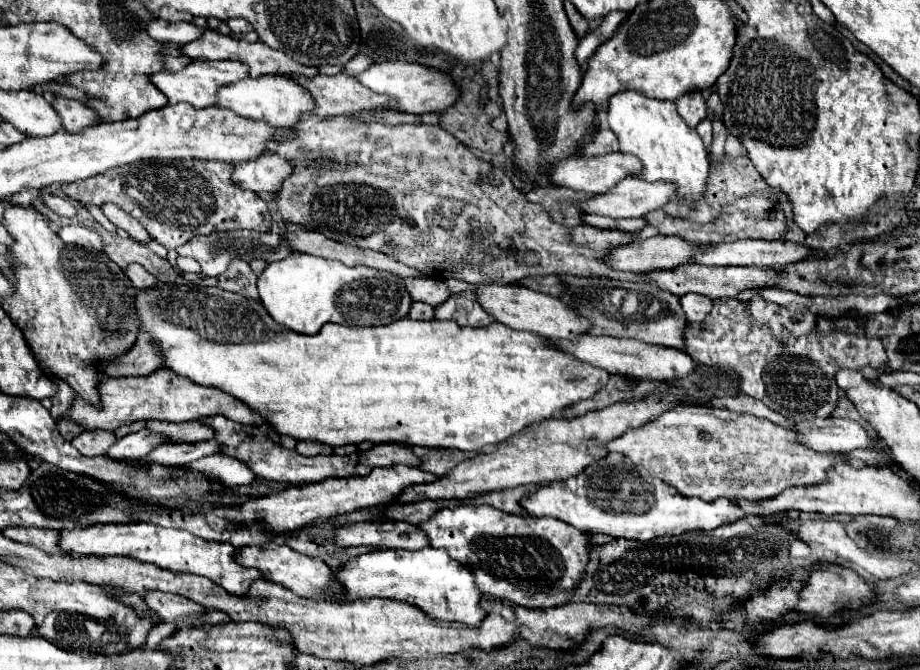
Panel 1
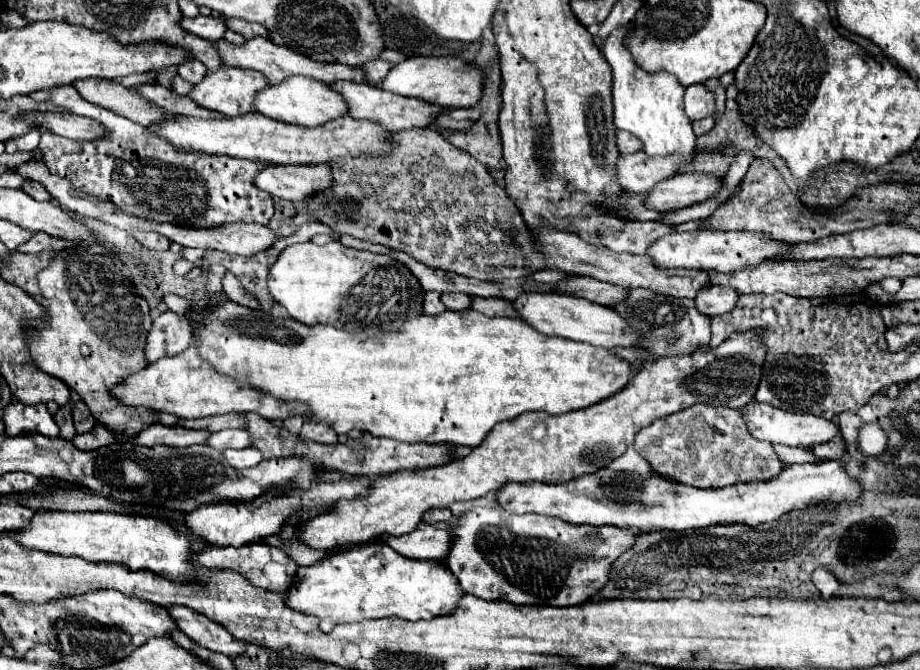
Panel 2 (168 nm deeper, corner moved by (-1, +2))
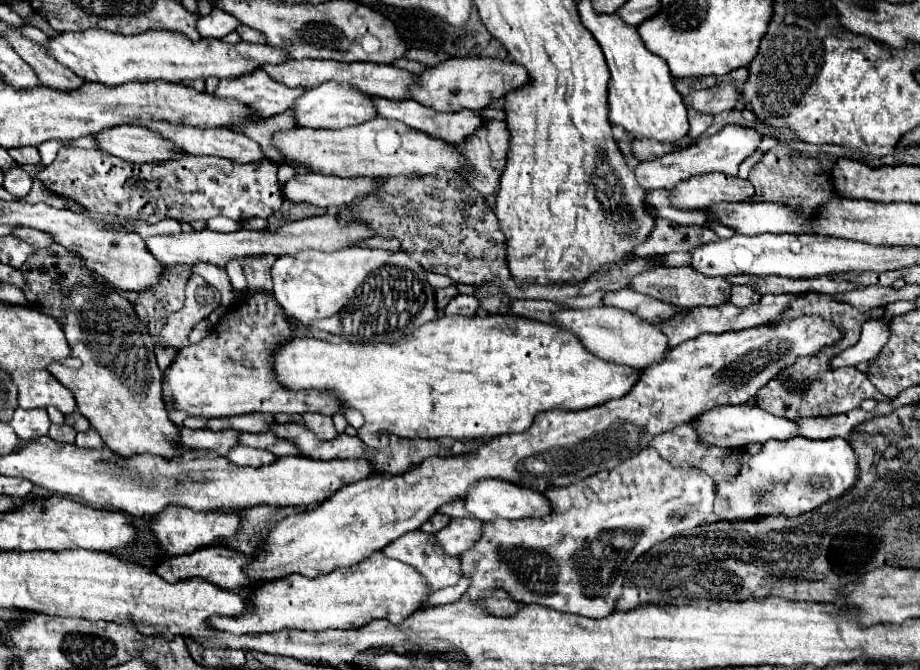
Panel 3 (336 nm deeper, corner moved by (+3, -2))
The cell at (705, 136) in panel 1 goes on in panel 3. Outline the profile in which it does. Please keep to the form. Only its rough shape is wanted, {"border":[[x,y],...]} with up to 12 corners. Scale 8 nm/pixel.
{"border":[[687,105],[689,135],[699,137],[711,125],[713,115],[693,111]]}

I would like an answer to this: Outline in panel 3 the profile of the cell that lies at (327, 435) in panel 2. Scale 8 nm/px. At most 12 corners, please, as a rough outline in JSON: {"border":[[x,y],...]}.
{"border":[[305,413],[305,427],[319,439],[329,441],[339,435],[331,417]]}

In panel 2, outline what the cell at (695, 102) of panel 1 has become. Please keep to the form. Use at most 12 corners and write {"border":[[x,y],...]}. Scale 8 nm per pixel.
{"border":[[705,85],[685,89],[691,121],[713,115],[715,97]]}

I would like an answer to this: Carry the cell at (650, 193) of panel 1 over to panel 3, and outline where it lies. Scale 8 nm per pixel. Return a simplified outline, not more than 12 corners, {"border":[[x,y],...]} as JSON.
{"border":[[707,173],[679,183],[671,205],[695,211],[749,201],[747,179]]}

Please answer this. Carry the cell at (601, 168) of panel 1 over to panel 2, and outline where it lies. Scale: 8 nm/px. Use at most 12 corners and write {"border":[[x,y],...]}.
{"border":[[621,155],[615,183],[645,193],[673,175],[673,159]]}

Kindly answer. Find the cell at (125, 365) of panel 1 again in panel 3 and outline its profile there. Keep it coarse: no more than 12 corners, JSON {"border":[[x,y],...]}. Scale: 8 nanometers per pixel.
{"border":[[191,275],[185,307],[169,315],[161,341],[181,349],[191,329],[207,319],[221,295]]}

